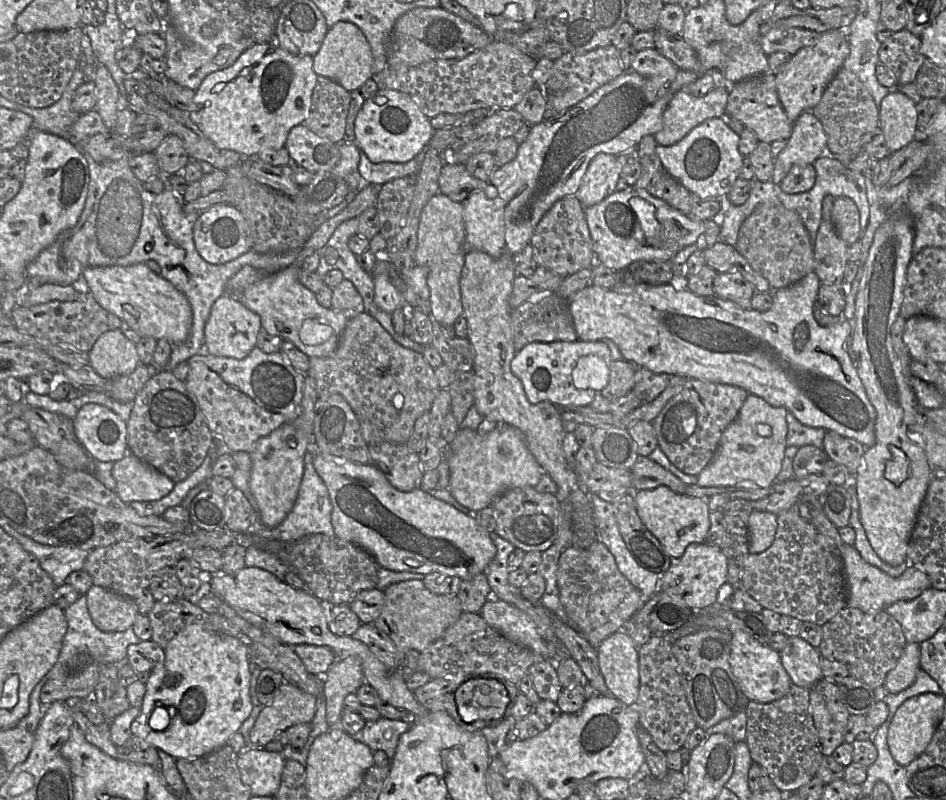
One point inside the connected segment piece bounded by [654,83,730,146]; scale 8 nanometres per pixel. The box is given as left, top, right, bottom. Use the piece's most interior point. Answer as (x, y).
(684, 112)

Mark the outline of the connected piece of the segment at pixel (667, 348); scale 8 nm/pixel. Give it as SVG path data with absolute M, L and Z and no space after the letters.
M811 272L788 287L772 290L772 306L766 312L744 310L716 296L699 296L688 289L678 290L671 283L612 289L590 285L570 296L567 303L578 340L613 341L623 360L655 373L741 387L771 406L786 408L806 426L834 431L868 448L876 441L877 414L846 350L853 323L842 316L834 316L836 321L828 326L816 322L813 307L821 284L819 277Z

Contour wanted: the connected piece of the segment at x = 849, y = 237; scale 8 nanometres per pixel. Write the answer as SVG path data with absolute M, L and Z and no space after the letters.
M848 197L835 199L832 218L835 230L848 245L859 241L862 236L860 212L852 199Z

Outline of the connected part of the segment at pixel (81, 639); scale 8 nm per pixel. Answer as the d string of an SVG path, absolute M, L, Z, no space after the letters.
M81 594L72 605L63 611L67 620L68 628L63 639L59 657L52 669L38 683L47 683L47 681L57 678L66 663L73 656L80 653L88 653L99 664L117 664L126 662L127 647L141 642L133 632L132 628L128 629L127 633L122 637L120 637L120 635L108 635L107 632L98 629L90 616L85 595Z

